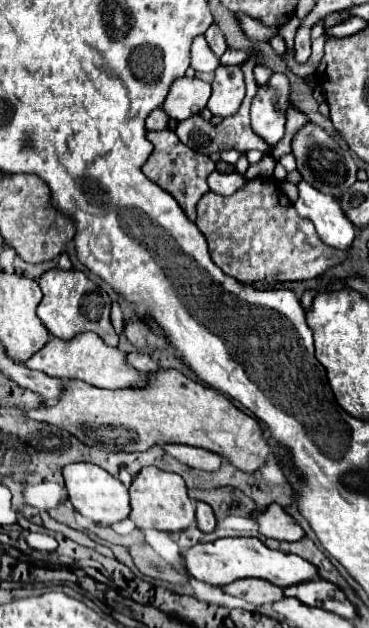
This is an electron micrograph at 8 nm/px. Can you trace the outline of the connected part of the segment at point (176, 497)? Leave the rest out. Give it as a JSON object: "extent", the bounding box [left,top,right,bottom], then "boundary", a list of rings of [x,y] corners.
{"extent":[129,466,195,532],"boundary":[[[145,466],[133,478],[129,486],[129,498],[131,498],[129,518],[135,522],[139,530],[155,528],[165,532],[177,532],[177,530],[185,530],[195,520],[195,504],[189,498],[185,480],[179,474],[165,472],[155,466]]]}

